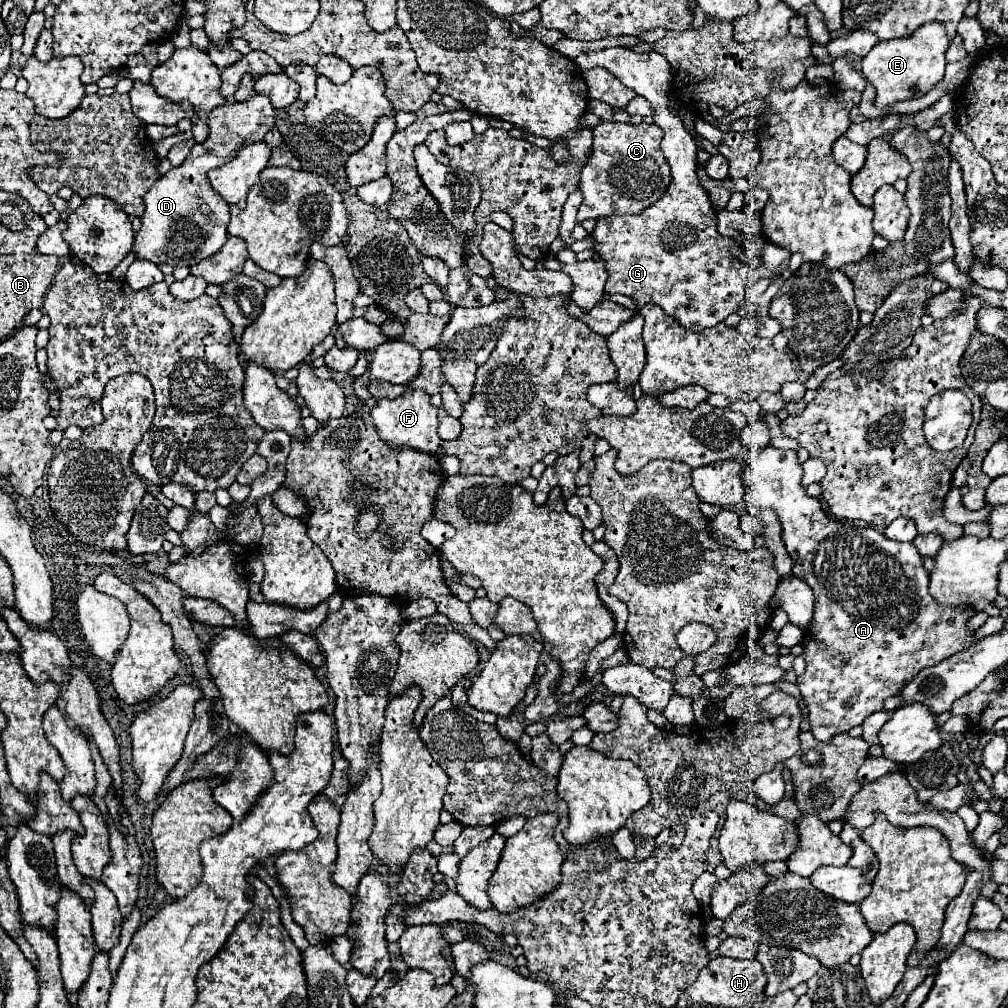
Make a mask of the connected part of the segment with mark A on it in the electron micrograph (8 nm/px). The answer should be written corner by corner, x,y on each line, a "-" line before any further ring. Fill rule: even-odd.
764,447
764,449
758,449
756,451
758,455
750,461
746,461
742,465
742,479
744,479
744,485
746,485
746,503
754,505
754,507
768,507
768,509
774,509
780,517
780,523
782,523
782,539
786,543
786,551
790,553
794,565
792,565
792,573
800,579
804,579
812,591
814,591
814,597
816,597
816,613
814,613
814,621
812,625
804,631
804,641
802,641
802,647
806,651
804,659
806,659
806,671
802,677
798,677
798,689
802,693
802,699
804,699
804,705
808,709
808,719
810,719
810,727
812,727
812,735
818,739
818,741
830,741
834,735
838,733
844,733
848,729
852,729
854,725
862,725
862,721
870,715
870,713
876,713
876,711
882,711
882,705
888,697
894,697
894,695
900,695
904,685
908,681
912,681
912,677
916,677
922,669
934,666
948,657
952,657
956,651
960,649
966,649
970,645
976,643
974,639
974,633
966,631
966,621
970,619
970,607
968,605
958,605
958,607
946,607
946,605
940,605
934,597
928,597
928,571
924,569
922,565
922,557
920,553
916,551
916,547
912,543
898,543
898,541
892,541
888,537
884,537
880,531
876,531
874,527
870,525
846,525
844,521
838,521
838,519
832,519
824,513
820,501
816,497
808,497
804,493
804,487
800,485
800,479
802,479
802,467
798,463
798,457
796,457
796,451
784,451
784,449
776,449
776,447

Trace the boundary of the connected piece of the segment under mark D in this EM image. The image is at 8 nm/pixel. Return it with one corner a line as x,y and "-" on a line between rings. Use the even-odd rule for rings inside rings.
256,91
246,101
226,101
208,113
210,135
204,143
196,143
178,167
162,175
144,195
142,227
134,237
132,253
136,259
152,261
154,265
168,263
172,267
192,267
202,259
212,257
226,243
226,223
230,221
228,205
208,183
206,173
232,161
240,147
260,141
274,127
274,107
268,97

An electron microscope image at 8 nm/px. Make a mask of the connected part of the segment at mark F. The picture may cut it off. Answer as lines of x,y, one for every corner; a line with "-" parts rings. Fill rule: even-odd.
406,389
396,399
380,399
370,415
380,439
394,449
410,447
422,453
436,453
440,449
442,441
438,437
438,409
430,403
430,395
424,391

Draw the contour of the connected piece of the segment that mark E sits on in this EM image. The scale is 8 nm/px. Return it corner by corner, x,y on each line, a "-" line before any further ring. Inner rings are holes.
928,21
920,29
916,29
912,35
900,37
900,39
888,39
878,41
870,53
862,59
862,77
870,81
876,87
876,107
886,107
896,101
916,99
926,95
942,77
946,67
946,47
948,47
948,35
944,31
944,25

